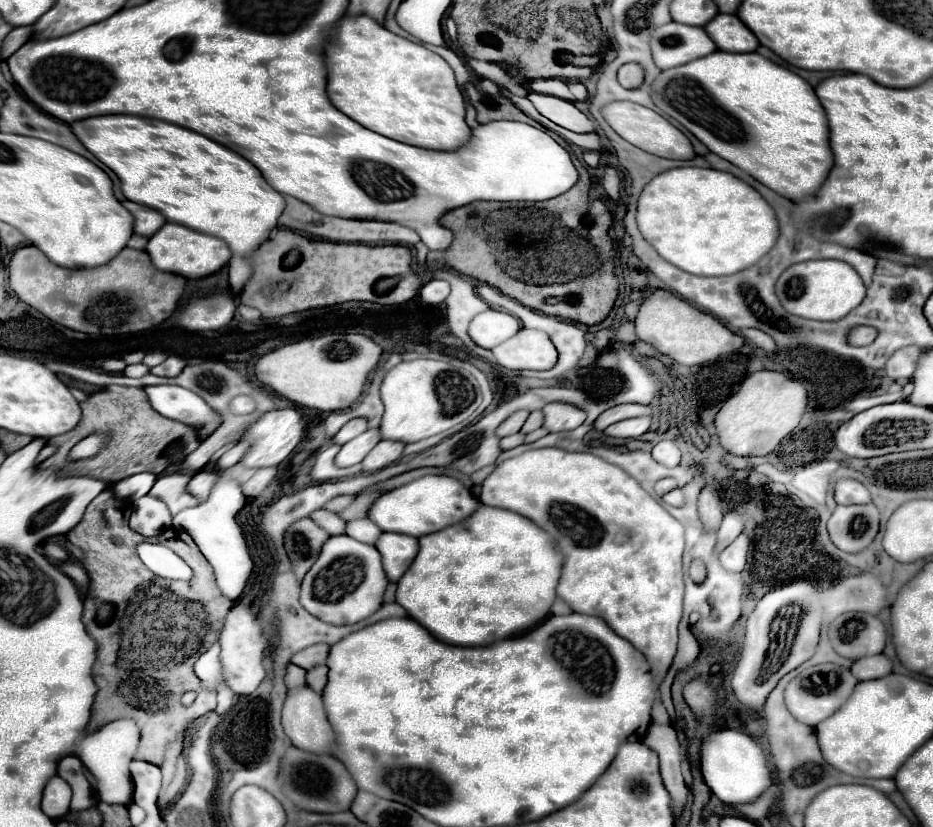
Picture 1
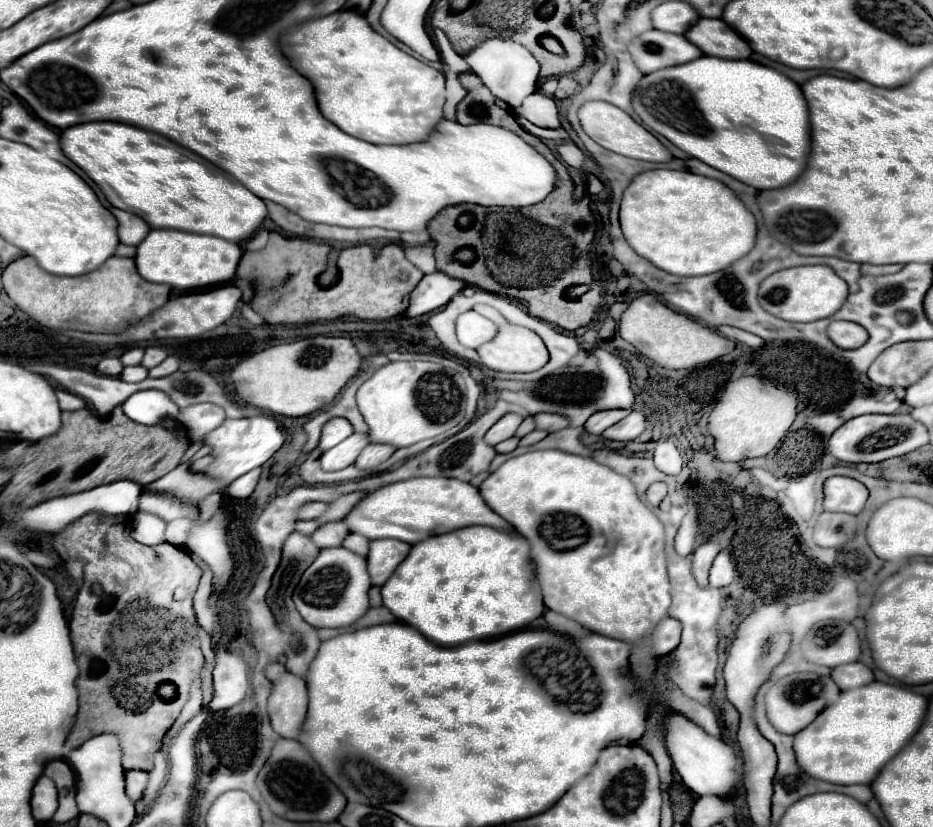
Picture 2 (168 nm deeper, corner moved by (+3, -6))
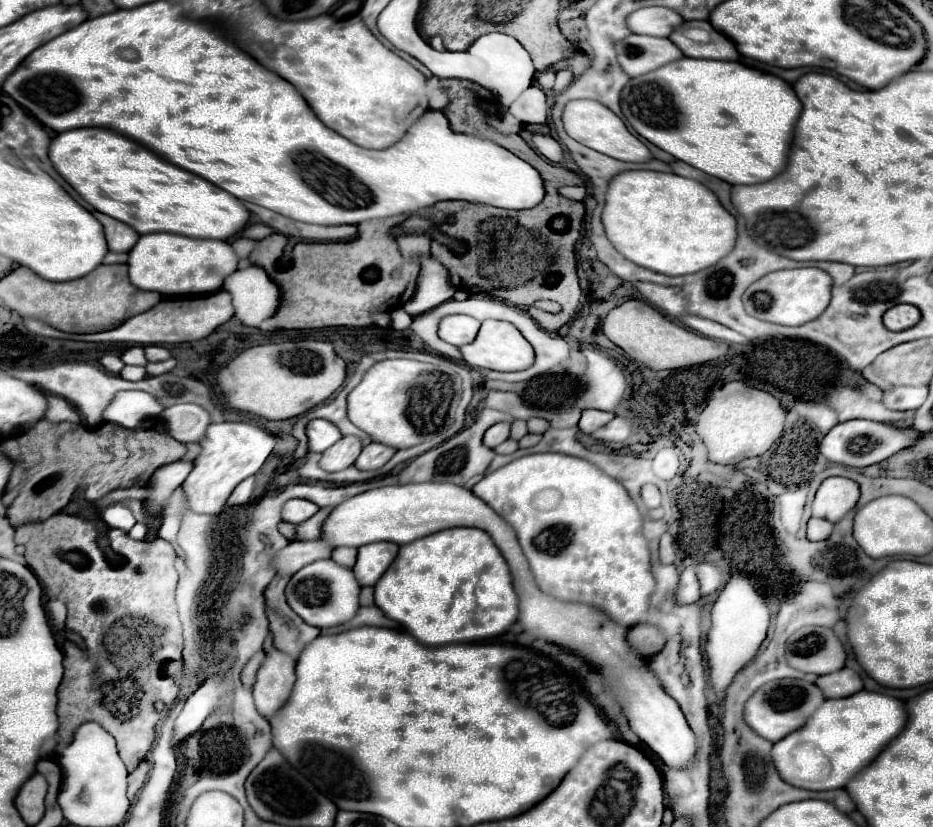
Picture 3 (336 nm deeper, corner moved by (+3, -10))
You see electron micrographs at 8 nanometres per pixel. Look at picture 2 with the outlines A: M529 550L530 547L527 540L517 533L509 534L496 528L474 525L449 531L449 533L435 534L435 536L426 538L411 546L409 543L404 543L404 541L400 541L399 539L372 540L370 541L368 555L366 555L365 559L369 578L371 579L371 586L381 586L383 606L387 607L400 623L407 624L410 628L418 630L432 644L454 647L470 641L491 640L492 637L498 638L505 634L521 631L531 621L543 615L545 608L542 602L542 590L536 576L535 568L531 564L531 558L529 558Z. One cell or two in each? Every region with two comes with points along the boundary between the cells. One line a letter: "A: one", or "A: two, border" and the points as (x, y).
A: two, border (411, 546), (407, 555), (380, 585)

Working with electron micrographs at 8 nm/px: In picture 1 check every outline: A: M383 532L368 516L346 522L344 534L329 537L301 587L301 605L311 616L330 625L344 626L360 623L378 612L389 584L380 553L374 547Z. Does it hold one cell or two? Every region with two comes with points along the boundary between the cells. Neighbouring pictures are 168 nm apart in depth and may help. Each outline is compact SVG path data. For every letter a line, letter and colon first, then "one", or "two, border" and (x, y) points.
A: two, border (345, 534), (361, 542), (373, 545)

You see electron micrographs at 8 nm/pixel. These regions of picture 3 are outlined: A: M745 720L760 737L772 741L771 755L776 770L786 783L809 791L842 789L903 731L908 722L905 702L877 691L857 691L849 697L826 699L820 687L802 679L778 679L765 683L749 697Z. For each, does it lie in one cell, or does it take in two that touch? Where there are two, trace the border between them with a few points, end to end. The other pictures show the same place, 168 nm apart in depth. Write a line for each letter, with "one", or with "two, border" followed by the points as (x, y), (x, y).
A: two, border (826, 699), (807, 718), (802, 726), (786, 734), (773, 744)

